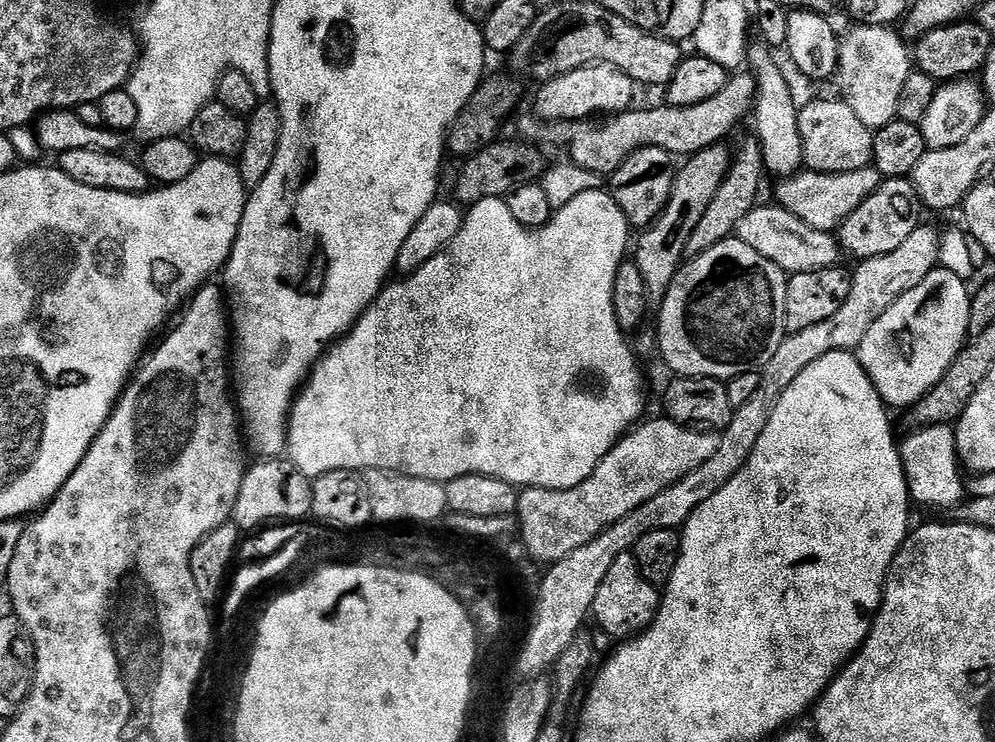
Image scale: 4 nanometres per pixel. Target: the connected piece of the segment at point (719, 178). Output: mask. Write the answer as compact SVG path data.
M723 143L715 144L706 150L695 152L681 163L684 165L679 165L676 180L670 190L670 198L662 214L649 228L639 233L640 241L637 244L635 241L634 263L638 270L642 270L644 295L649 305L659 306L666 298L666 290L670 290L677 272L685 263L694 226L702 222L702 214L706 214L710 202L714 202L714 194L718 194L718 186L722 186L728 169L732 166L733 153L727 152L724 147Z

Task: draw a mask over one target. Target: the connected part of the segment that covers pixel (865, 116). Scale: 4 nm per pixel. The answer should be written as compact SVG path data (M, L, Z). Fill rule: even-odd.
M865 24L853 29L840 41L839 95L858 114L862 126L875 130L897 119L898 98L902 98L902 85L914 70L914 56L899 31Z

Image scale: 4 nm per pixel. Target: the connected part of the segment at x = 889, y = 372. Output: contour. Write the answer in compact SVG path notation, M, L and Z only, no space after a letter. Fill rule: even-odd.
M937 266L914 290L902 294L866 330L858 359L889 409L907 410L930 394L964 349L970 333L970 288L958 274Z

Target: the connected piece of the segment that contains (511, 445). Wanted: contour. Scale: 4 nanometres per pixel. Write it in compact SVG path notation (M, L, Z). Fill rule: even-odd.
M590 190L574 198L570 206L553 211L552 221L545 228L535 230L520 227L520 223L510 215L507 199L483 200L471 205L464 217L462 230L458 230L451 245L430 258L430 262L417 272L397 279L397 284L385 283L374 303L357 318L351 332L341 336L312 368L292 403L292 415L288 417L287 459L310 478L330 474L334 470L363 473L377 468L383 472L398 472L401 476L433 480L442 485L470 474L498 478L520 490L570 490L586 482L602 458L610 454L616 441L635 429L645 415L644 380L614 314L614 278L618 274L618 266L625 263L627 256L624 255L630 252L628 232L630 225L626 214L622 214L618 202L608 190Z

